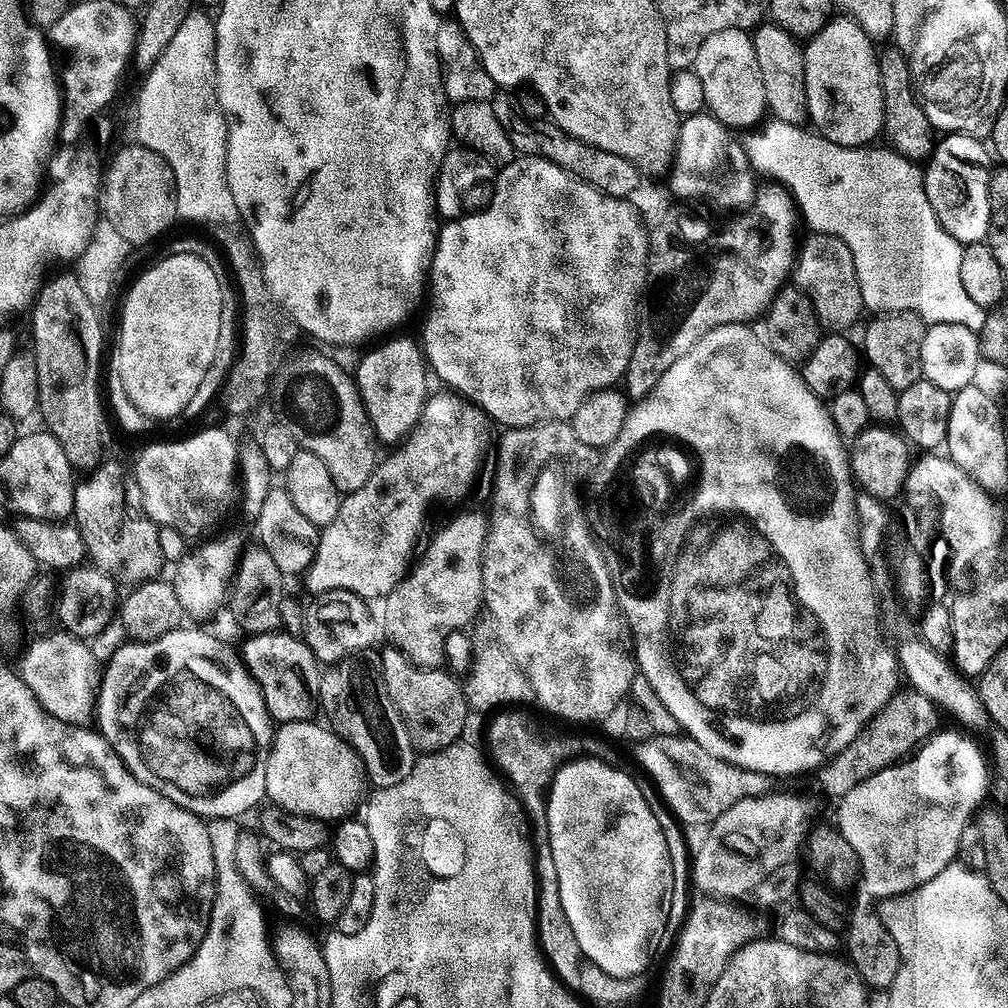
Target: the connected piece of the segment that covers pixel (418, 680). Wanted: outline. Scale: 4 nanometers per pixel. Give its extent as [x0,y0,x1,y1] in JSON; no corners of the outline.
[379,646,470,754]

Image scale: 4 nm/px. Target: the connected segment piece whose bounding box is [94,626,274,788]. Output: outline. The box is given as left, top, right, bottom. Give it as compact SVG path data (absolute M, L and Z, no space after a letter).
M181 626L170 630L166 634L162 634L162 638L125 642L103 665L102 675L99 677L100 688L96 691L94 713L94 724L95 720L97 724L95 727L100 735L106 738L108 745L119 754L124 765L134 774L134 778L138 778L138 782L146 782L146 786L151 788L156 785L156 776L152 776L152 772L144 772L144 768L140 768L140 756L136 756L136 744L132 744L132 736L128 736L128 724L132 724L132 720L136 720L136 712L140 712L140 704L144 704L144 696L148 696L148 692L152 692L152 688L156 688L156 684L160 684L160 680L164 680L164 676L172 676L172 672L180 672L180 668L192 668L192 672L196 672L196 676L204 676L204 680L212 680L212 684L220 684L220 688L224 688L224 692L228 692L228 696L232 696L232 700L236 700L236 708L240 708L240 712L244 712L244 716L248 716L248 720L252 720L252 724L256 724L256 728L260 728L260 732L264 732L264 736L274 735L274 721L266 710L260 687L244 667L237 649L235 652L234 649L227 648L218 637L211 636L210 633L203 632L200 628L188 627Z

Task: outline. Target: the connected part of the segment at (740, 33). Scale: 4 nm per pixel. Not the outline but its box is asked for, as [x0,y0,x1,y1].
[694,29,769,130]

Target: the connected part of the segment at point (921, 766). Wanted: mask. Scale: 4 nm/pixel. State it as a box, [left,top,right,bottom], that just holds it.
[834,727,994,901]

